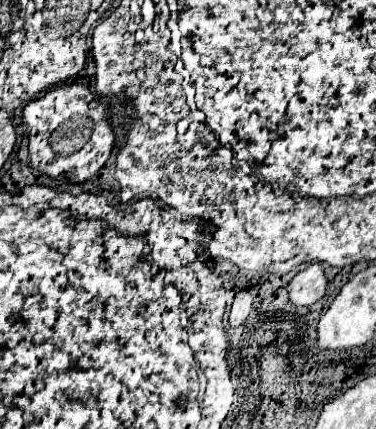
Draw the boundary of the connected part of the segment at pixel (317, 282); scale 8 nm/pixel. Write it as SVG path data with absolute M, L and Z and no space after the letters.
M319 263L307 265L287 285L289 301L293 305L313 305L325 295L325 289L327 289L327 279Z

